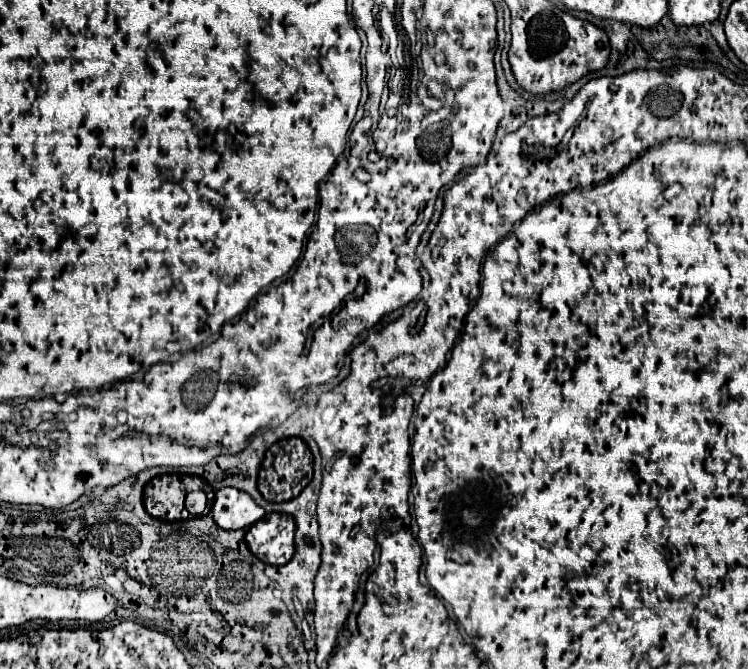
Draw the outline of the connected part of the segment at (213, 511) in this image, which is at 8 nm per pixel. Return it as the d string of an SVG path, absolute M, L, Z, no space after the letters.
M220 488L210 508L210 516L222 530L248 528L264 514L264 508L260 508L246 492L238 488Z

